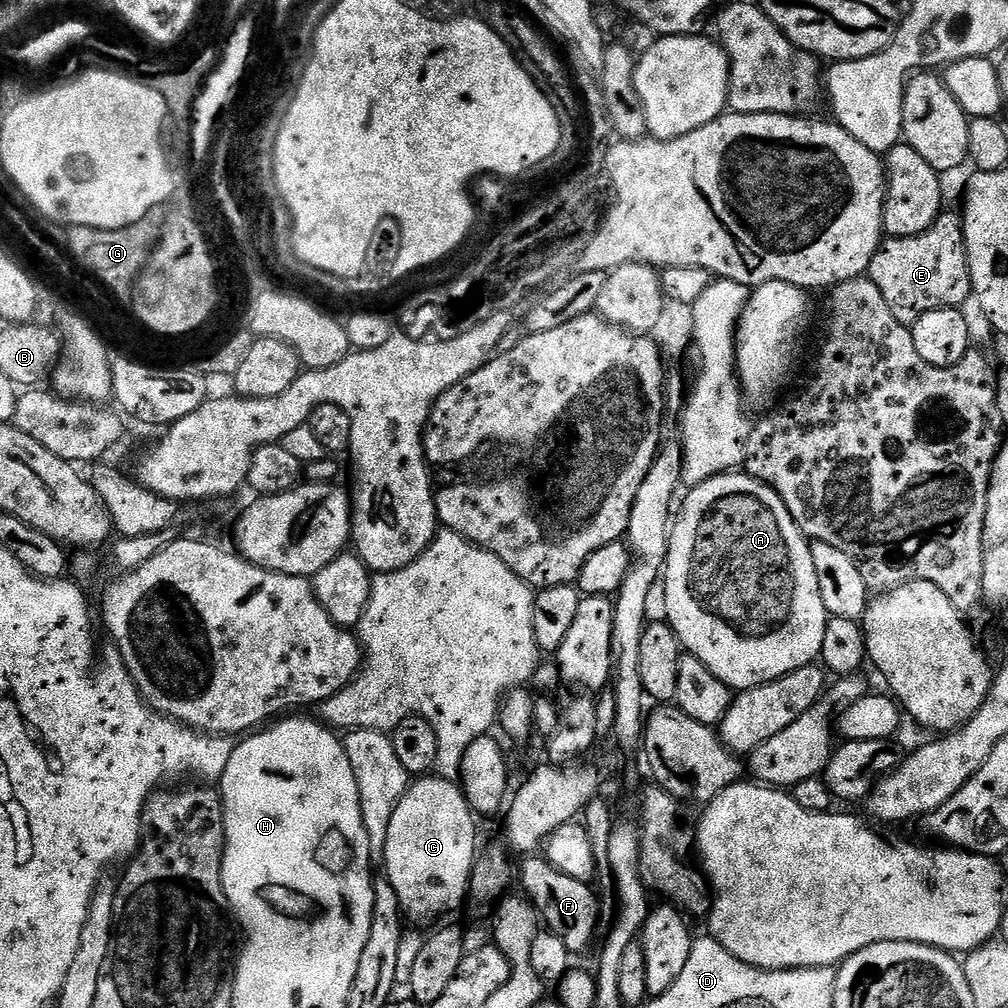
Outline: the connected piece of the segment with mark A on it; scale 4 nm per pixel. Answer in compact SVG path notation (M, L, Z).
M736 470L697 484L689 492L692 493L685 498L680 517L677 520L675 517L674 531L668 538L666 561L668 620L674 622L676 633L682 638L683 651L688 654L698 654L700 659L707 663L710 674L721 677L724 683L735 689L737 693L746 691L750 686L769 684L779 676L790 674L796 668L805 668L806 665L819 661L820 638L826 634L830 617L826 606L820 604L818 574L812 572L812 549L806 546L804 533L797 529L794 518L788 515L780 495L773 492L769 484L763 484L760 480L755 480L754 477Z

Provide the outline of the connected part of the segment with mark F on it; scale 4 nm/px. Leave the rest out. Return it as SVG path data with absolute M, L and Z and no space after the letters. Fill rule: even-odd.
M528 854L524 860L518 864L518 880L524 883L527 899L536 909L543 927L552 932L562 940L567 946L569 953L584 952L588 948L588 943L592 940L592 935L596 932L596 896L588 889L589 885L578 878L572 878L570 874L564 874L550 863L547 858L540 854Z

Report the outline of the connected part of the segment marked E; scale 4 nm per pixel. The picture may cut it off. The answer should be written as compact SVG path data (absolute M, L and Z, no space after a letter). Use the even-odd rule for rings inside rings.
M951 210L940 213L940 217L922 234L914 238L888 238L881 243L868 267L867 277L882 290L882 298L890 305L890 311L898 322L906 325L915 324L922 314L939 308L960 308L973 295L972 279L968 269L968 251L964 249L964 222L959 215L956 216Z

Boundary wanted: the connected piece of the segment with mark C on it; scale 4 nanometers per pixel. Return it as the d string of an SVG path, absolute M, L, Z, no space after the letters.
M428 774L417 779L396 804L390 818L390 830L386 834L386 846L382 853L386 878L398 894L401 913L416 924L428 924L439 916L456 908L469 895L468 881L472 878L472 867L478 855L476 848L476 821L464 789L443 775Z

